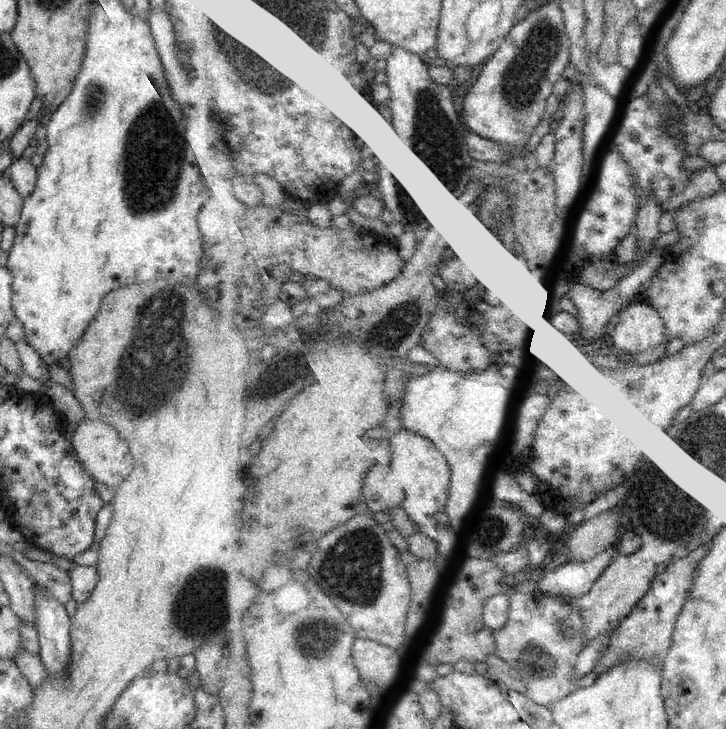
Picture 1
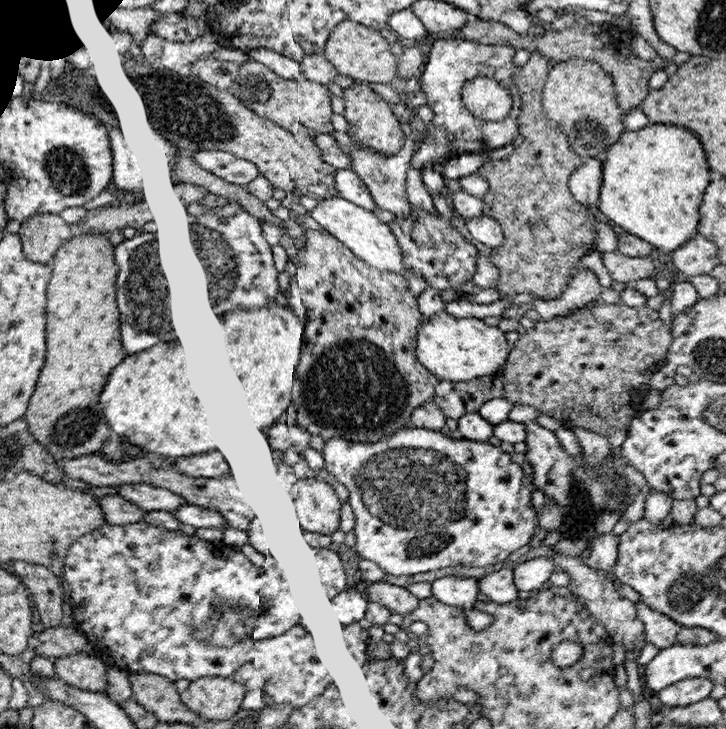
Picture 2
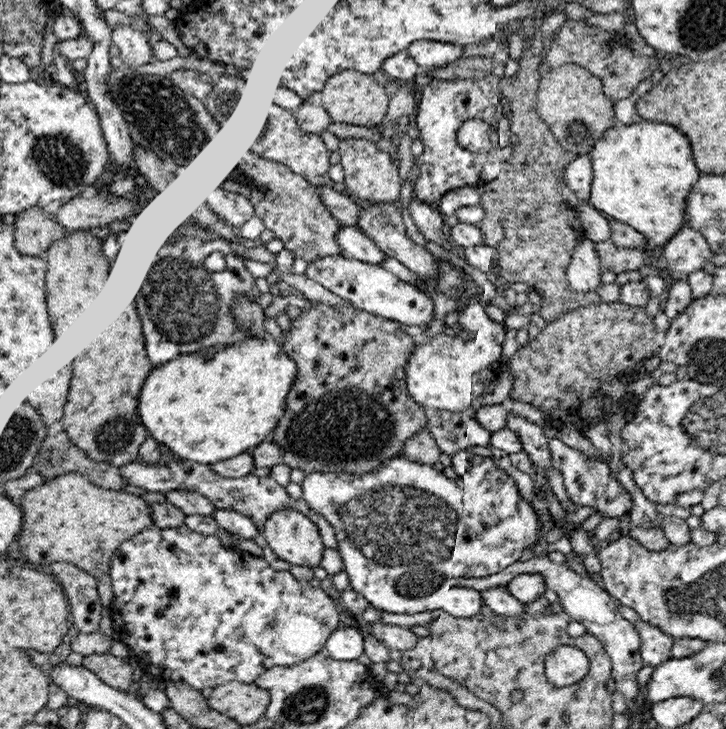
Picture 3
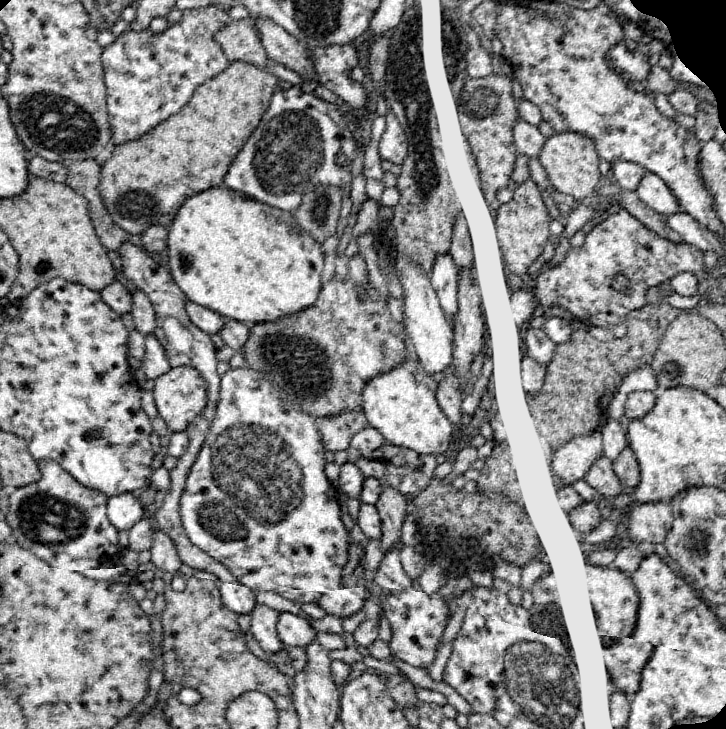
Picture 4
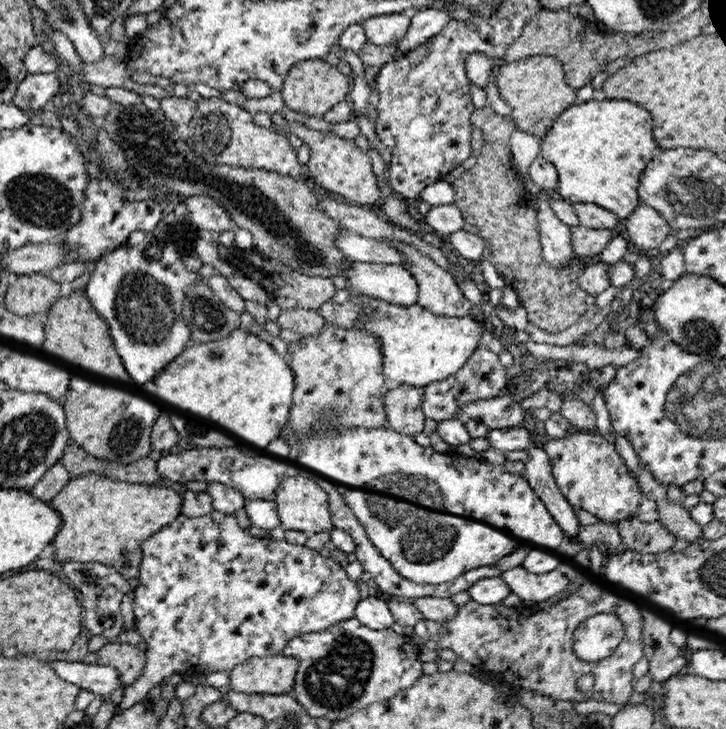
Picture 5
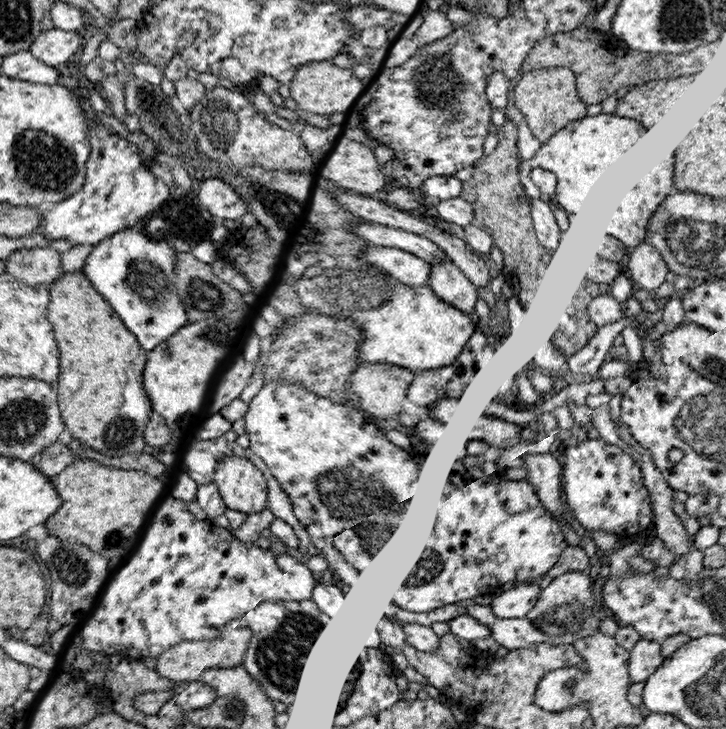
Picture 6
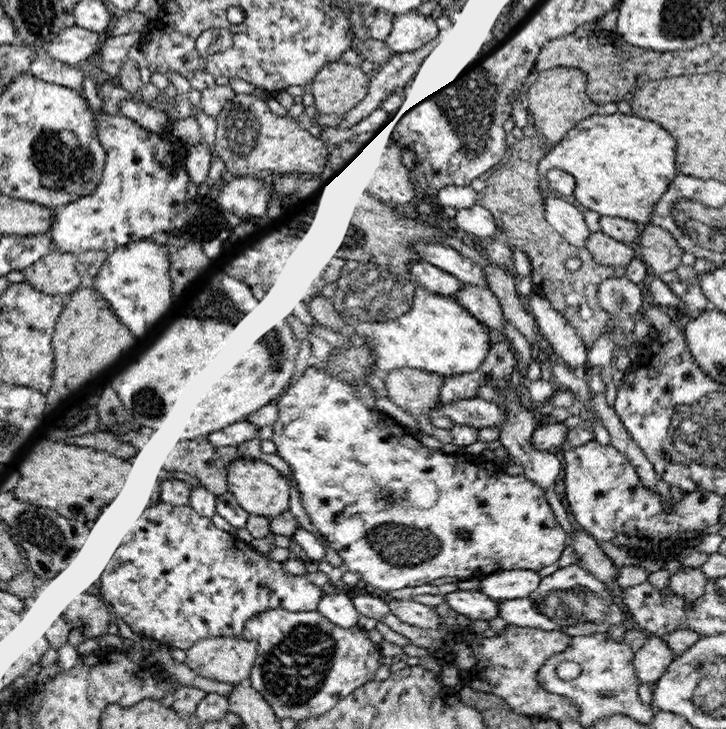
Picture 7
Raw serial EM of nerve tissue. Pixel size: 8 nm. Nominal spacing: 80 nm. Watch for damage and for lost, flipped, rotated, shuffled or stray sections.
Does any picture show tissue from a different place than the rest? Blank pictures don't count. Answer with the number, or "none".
1

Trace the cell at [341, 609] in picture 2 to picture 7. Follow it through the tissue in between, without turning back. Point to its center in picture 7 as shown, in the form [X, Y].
[338, 609]

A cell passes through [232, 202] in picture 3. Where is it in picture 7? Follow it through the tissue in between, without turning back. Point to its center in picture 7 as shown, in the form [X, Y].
[247, 195]

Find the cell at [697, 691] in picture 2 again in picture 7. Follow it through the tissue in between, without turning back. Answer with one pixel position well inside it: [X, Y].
[671, 728]

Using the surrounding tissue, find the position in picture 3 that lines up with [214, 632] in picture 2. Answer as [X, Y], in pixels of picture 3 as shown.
[240, 639]

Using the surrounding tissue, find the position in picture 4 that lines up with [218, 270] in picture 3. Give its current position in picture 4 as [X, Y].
[336, 168]

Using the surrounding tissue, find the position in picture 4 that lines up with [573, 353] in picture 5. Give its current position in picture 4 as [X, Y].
[475, 532]

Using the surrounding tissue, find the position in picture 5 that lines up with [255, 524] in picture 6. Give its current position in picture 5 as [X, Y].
[315, 538]

